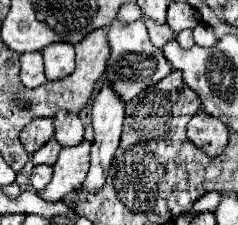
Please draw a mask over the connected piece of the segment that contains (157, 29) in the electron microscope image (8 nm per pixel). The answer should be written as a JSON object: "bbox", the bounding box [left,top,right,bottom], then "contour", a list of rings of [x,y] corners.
{"bbox":[141,16,175,48],"contour":[[[143,16],[141,20],[143,20],[143,24],[147,26],[149,38],[151,38],[151,42],[153,42],[157,48],[161,48],[171,36],[175,36],[167,24],[157,24],[157,22],[153,22],[153,20],[147,20],[147,16]]]}

